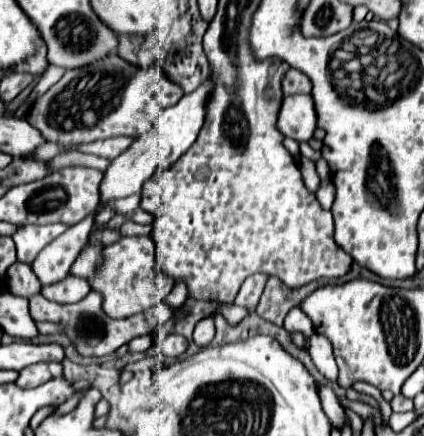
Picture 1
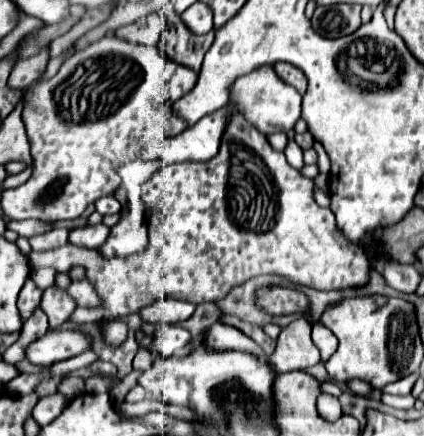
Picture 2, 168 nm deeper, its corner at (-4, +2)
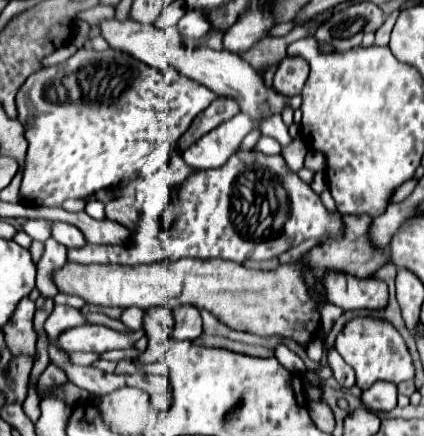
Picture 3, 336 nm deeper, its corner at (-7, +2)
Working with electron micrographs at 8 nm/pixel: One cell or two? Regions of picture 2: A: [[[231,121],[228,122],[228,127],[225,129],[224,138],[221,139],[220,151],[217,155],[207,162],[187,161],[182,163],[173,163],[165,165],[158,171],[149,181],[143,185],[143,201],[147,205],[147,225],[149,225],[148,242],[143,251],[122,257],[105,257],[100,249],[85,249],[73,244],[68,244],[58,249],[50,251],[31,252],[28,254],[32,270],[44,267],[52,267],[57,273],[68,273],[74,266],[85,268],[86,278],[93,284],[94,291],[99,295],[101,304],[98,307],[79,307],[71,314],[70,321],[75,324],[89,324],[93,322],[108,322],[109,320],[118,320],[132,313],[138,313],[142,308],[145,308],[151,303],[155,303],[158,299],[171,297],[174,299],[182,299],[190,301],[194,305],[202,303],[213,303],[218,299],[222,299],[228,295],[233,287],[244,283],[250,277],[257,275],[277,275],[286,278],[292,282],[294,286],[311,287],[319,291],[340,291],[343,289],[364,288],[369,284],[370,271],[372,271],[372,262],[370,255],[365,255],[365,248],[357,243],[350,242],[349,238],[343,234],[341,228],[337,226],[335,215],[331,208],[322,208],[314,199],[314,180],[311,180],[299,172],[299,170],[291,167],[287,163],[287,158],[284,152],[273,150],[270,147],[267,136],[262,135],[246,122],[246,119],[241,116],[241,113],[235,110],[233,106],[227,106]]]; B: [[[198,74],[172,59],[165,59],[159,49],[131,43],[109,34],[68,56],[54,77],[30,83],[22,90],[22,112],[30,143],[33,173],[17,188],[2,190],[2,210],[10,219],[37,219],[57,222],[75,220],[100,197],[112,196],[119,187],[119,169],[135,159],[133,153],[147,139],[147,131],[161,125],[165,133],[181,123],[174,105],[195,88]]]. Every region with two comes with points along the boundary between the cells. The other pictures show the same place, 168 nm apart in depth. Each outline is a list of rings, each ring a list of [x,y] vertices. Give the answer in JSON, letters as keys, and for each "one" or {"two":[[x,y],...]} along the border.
{"A":"one","B":"one"}

